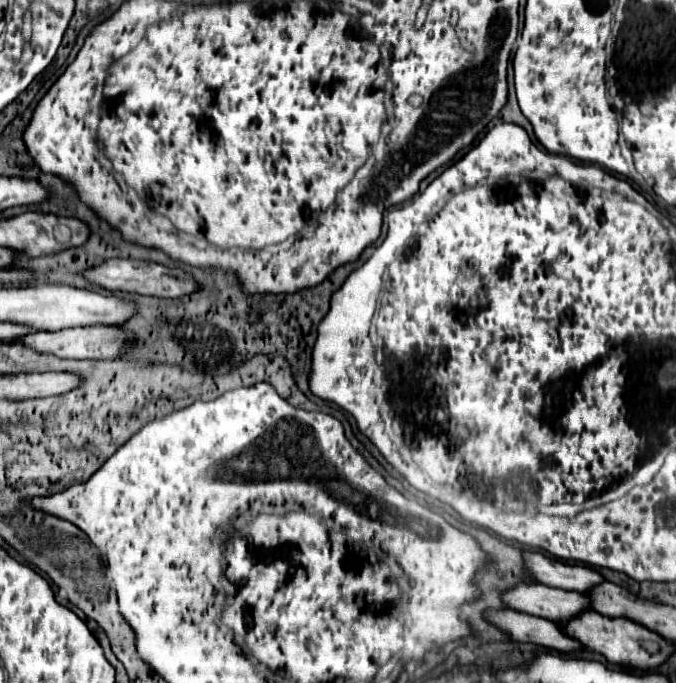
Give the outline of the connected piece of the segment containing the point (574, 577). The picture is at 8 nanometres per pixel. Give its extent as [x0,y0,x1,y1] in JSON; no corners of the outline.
[526,551,602,593]

